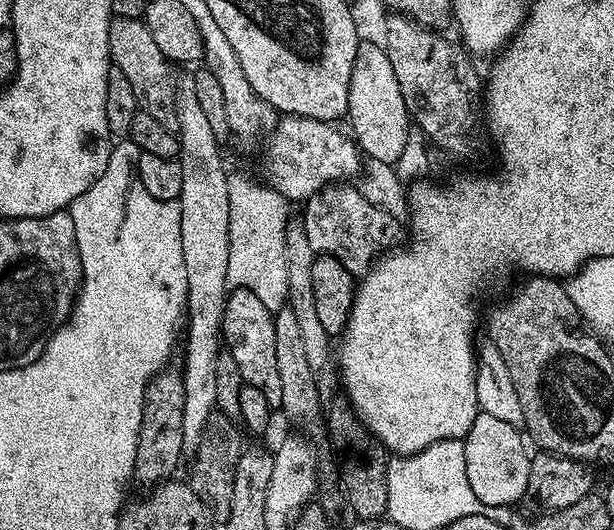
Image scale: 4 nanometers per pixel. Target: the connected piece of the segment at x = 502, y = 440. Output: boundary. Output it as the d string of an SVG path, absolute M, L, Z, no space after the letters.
M479 412L478 418L474 420L468 435L462 441L468 487L472 487L472 495L476 495L476 499L480 499L484 507L513 507L518 500L526 497L531 454L526 453L527 442L524 437L522 442L521 436L523 434L516 427L512 427L512 423L504 423L504 419L496 419L496 415Z

